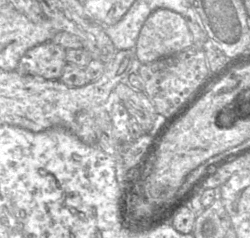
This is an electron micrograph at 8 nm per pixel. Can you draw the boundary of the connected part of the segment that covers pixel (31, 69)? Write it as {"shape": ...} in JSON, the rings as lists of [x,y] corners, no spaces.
{"shape":[[[51,41],[36,45],[20,58],[16,72],[47,80],[59,80],[66,65],[66,50]]]}

